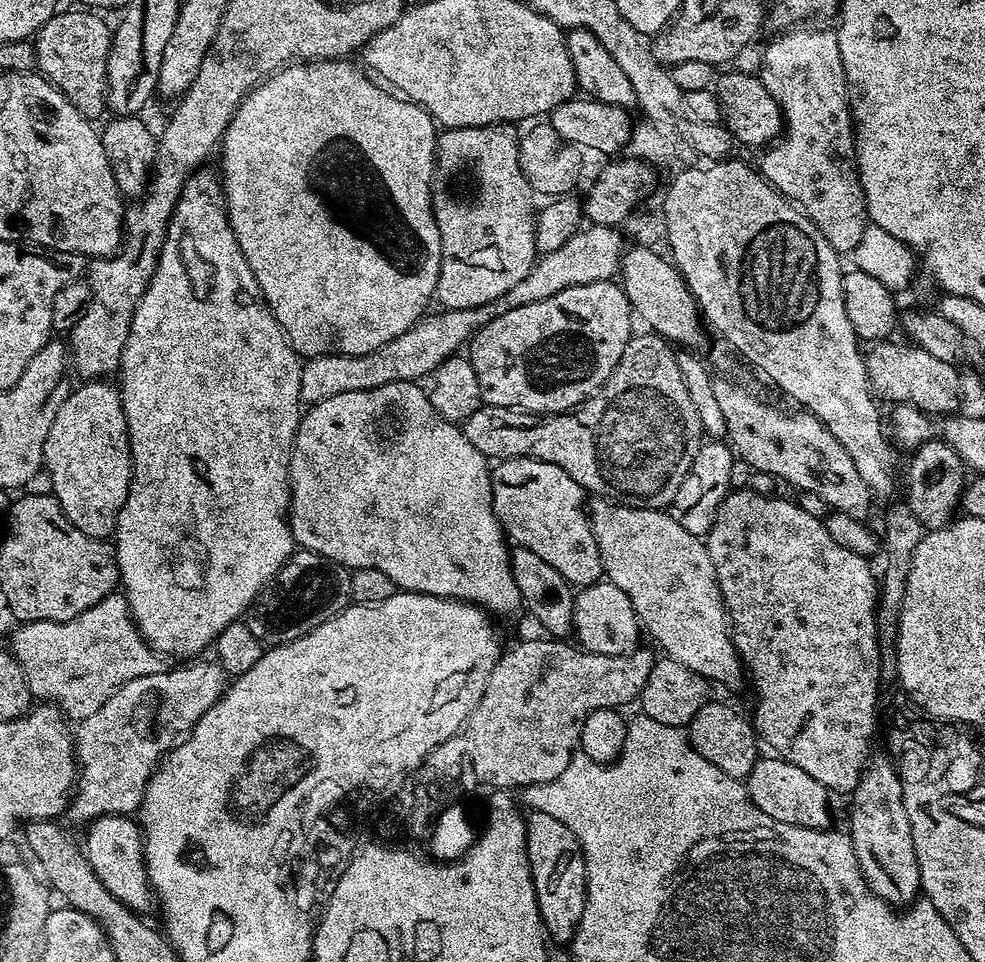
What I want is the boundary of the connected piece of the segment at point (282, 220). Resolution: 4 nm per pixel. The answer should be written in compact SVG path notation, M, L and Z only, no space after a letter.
M337 58L293 62L272 73L236 107L218 152L224 206L228 209L228 221L234 230L234 238L238 238L238 246L262 290L264 301L283 328L289 344L304 358L364 355L386 346L392 339L410 330L425 315L424 307L433 303L440 273L440 231L436 225L436 215L432 213L432 165L436 163L438 125L425 108L393 94L377 83L363 67L355 68L350 61L348 58Z

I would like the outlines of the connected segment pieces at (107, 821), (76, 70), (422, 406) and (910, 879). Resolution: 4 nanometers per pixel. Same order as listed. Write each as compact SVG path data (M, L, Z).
M131 815L100 816L87 825L88 833L82 836L84 855L87 856L94 874L123 904L133 910L141 910L153 903L154 893L144 868L144 837L140 825Z
M79 10L80 12L57 11L46 23L40 27L34 37L36 50L36 68L39 75L45 76L55 88L69 90L68 88L92 88L93 117L105 115L106 93L108 90L108 55L112 45L113 29L103 20L103 15L92 10Z
M391 381L388 385L378 386L369 392L337 394L311 405L301 415L300 425L292 443L292 461L288 467L290 481L290 527L293 541L301 549L316 552L343 564L349 570L358 568L377 568L396 583L397 589L405 592L421 592L427 596L445 596L447 600L462 600L465 604L475 604L493 617L508 616L511 612L521 611L522 601L518 582L514 582L512 557L506 543L504 529L492 513L492 473L488 457L474 450L470 438L464 436L463 427L442 418L430 402L427 391L419 383Z
M887 755L878 756L864 765L860 781L850 793L852 809L848 812L846 831L852 837L860 873L870 891L887 904L907 906L922 892L918 854L914 854L914 834L910 834L910 818L906 814L900 773Z

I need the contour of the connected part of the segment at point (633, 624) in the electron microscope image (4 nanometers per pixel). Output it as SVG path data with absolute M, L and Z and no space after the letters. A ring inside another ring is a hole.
M601 582L591 584L579 589L575 593L576 605L572 615L572 627L574 629L575 643L583 651L594 654L606 654L607 656L621 656L627 652L633 652L641 643L642 627L636 616L635 608L631 600L618 588L618 586Z

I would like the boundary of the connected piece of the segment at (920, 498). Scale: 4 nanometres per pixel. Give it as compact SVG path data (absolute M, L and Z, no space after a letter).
M933 438L921 444L911 453L909 460L912 461L908 464L906 503L923 528L926 530L943 528L953 519L952 511L957 511L960 497L964 495L966 466L960 461L960 456L955 450L940 438Z

